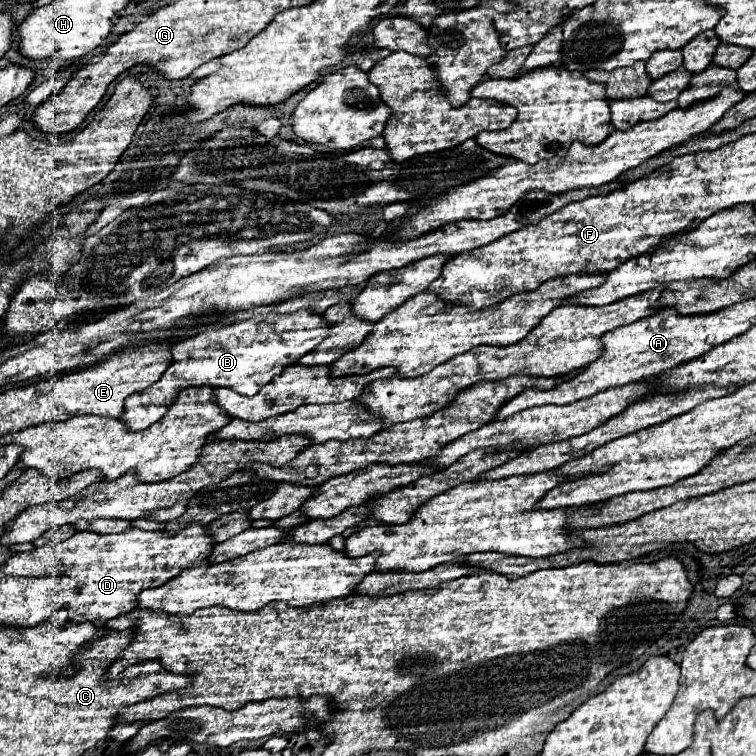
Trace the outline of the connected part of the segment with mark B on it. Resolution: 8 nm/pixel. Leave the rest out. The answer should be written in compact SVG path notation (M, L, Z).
M304 307L290 315L269 313L230 325L216 325L204 333L182 339L170 347L172 363L164 371L162 379L150 385L150 389L132 393L126 399L120 421L124 421L130 431L142 431L150 427L166 413L178 391L186 387L228 387L240 395L256 395L258 389L270 383L272 377L280 375L286 365L296 363L304 355L302 349L312 349L322 339L318 329L324 327L326 321L318 313L310 311L310 307Z

